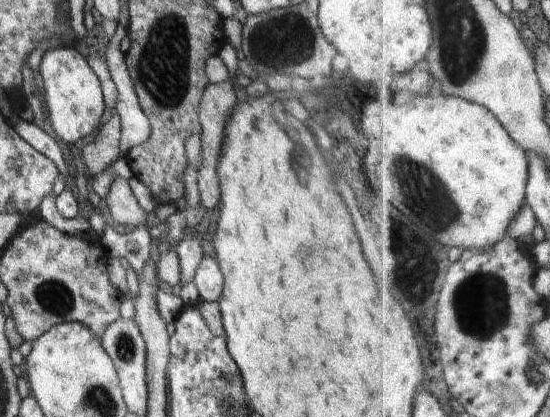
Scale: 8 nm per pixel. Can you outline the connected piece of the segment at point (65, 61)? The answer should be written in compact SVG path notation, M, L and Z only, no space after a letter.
M58 46L48 49L42 56L38 72L42 77L45 96L42 97L48 108L54 132L68 146L76 148L76 144L93 132L102 128L101 119L104 115L104 97L100 81L87 59L80 55L74 46Z

